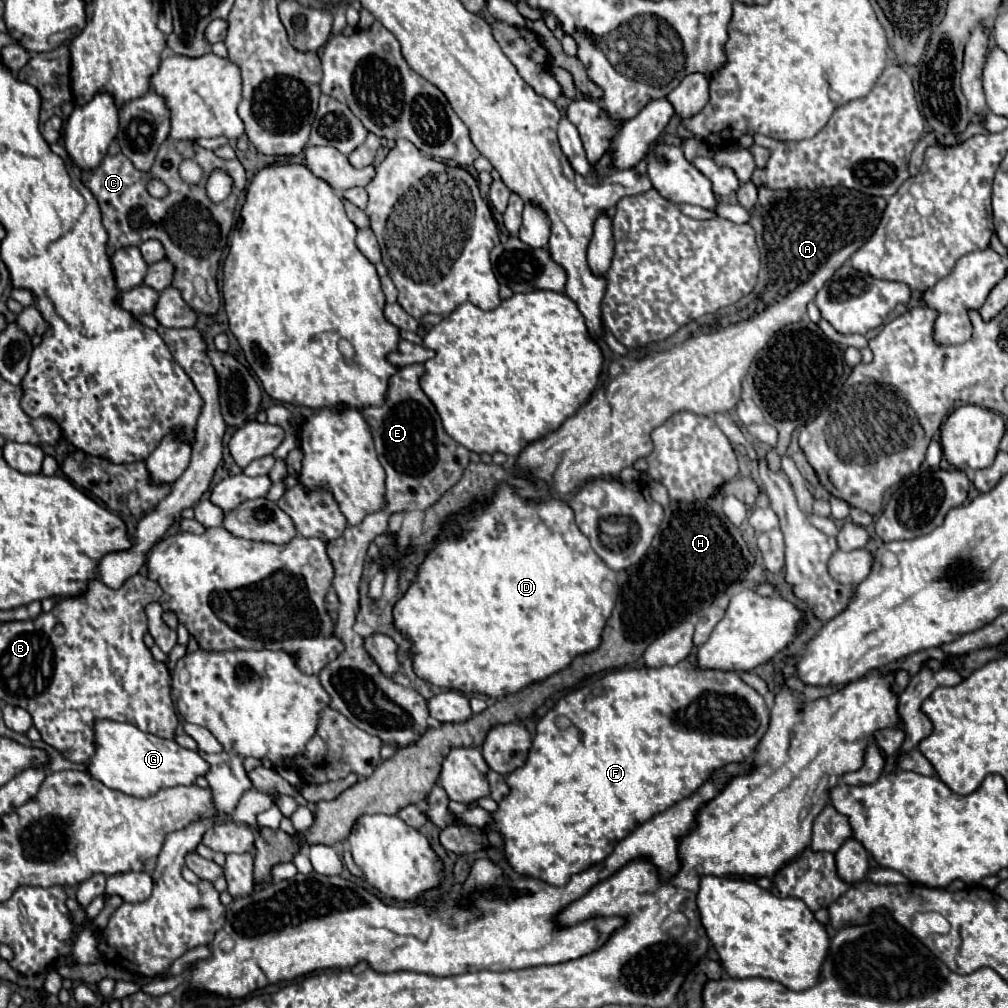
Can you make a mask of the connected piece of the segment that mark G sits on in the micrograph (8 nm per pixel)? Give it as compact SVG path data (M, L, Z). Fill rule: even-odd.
M99 719L95 721L93 729L95 753L87 763L87 771L93 779L101 781L109 789L117 789L135 797L149 797L163 787L191 785L209 769L209 765L197 755L197 751L183 749L175 741L161 739L151 733L143 733L131 723Z

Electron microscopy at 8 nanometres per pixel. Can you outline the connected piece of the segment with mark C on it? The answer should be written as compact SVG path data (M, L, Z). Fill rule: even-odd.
M165 139L165 143L161 145L155 165L151 167L151 171L145 175L143 171L137 171L133 167L133 163L129 159L125 159L125 155L107 155L99 167L89 169L89 171L81 171L81 181L89 187L89 191L95 195L101 213L103 213L103 225L107 229L109 241L107 241L107 253L113 255L119 247L123 247L123 243L119 241L121 235L129 235L135 233L139 235L143 241L147 239L157 239L161 241L169 263L173 263L175 273L173 273L173 287L177 287L177 291L181 291L181 297L185 299L185 303L197 311L197 315L217 315L219 311L219 291L217 291L217 269L219 269L219 259L227 241L227 235L231 231L233 225L233 213L235 213L235 205L237 205L237 195L245 189L247 179L245 179L245 169L241 165L239 159L221 159L217 157L213 151L201 149L195 141L173 141L173 139ZM169 159L173 163L171 169L163 169L161 163ZM185 159L193 159L197 165L201 165L203 169L203 181L197 185L189 185L179 177L177 167L181 165L181 161ZM215 167L223 167L229 171L229 175L233 177L233 193L231 197L227 197L221 205L213 205L209 203L207 195L205 195L205 181L209 177L209 173ZM145 177L147 179L161 179L167 187L169 187L169 195L165 199L153 199L149 197L149 193L145 191ZM195 275L201 275L207 281L207 291L211 295L211 305L203 303L199 299L199 295L195 293L193 287L193 279Z

